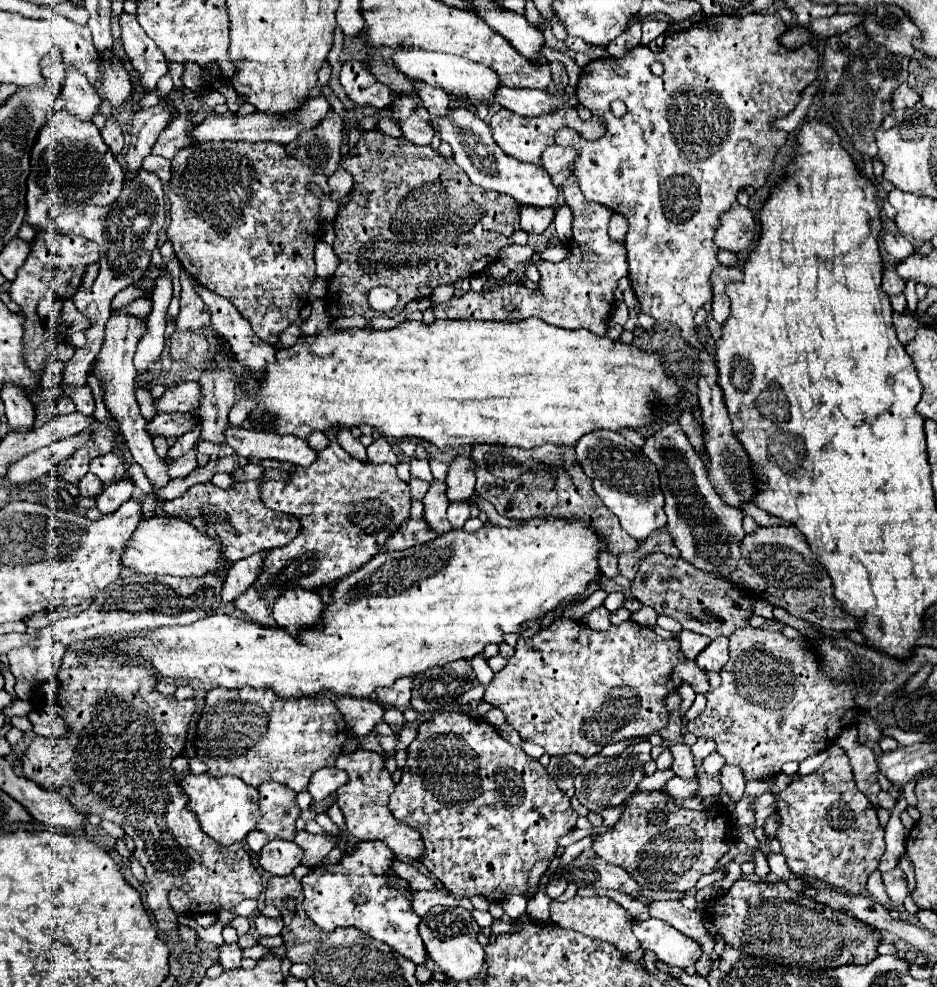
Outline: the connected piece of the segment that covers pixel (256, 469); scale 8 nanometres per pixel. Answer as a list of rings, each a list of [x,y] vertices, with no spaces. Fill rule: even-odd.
[[[247,464],[245,468],[235,470],[235,472],[233,472],[233,478],[235,478],[237,482],[247,482],[247,480],[257,480],[257,478],[261,478],[263,472],[265,472],[265,468],[263,468],[261,464]]]

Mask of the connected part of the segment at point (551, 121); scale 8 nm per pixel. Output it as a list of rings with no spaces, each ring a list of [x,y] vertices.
[[[501,108],[497,114],[493,114],[489,126],[491,126],[491,132],[493,132],[493,140],[497,142],[497,146],[505,154],[509,154],[509,156],[513,156],[521,162],[539,162],[539,164],[541,164],[541,152],[547,146],[555,144],[555,134],[561,128],[571,128],[577,134],[585,136],[587,140],[599,140],[601,136],[605,136],[605,120],[589,118],[585,122],[577,116],[575,108],[559,108],[557,112],[553,112],[549,116],[537,116],[537,118],[523,118],[523,116],[517,116],[515,112],[511,112],[507,108]]]

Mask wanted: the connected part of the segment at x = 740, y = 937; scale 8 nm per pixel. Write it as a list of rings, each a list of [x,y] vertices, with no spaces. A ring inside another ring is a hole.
[[[739,878],[733,882],[733,886],[719,898],[711,898],[707,906],[703,908],[711,924],[717,928],[711,938],[717,942],[719,938],[737,948],[743,950],[745,954],[753,956],[767,956],[767,960],[783,962],[785,966],[803,966],[803,964],[813,964],[819,968],[837,968],[841,964],[869,964],[871,960],[877,958],[877,942],[881,940],[881,934],[877,930],[869,930],[849,914],[841,910],[833,910],[825,904],[815,902],[813,898],[793,892],[787,888],[785,882],[753,882]]]

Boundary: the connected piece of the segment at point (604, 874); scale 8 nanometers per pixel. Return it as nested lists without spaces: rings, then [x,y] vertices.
[[[585,848],[571,864],[567,864],[563,876],[577,888],[593,886],[597,890],[619,890],[627,896],[641,894],[637,882],[621,866],[607,864],[593,852],[593,848]]]

